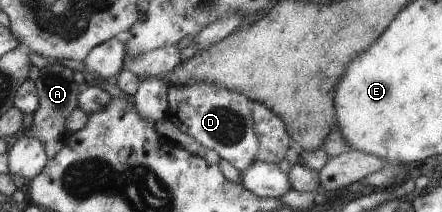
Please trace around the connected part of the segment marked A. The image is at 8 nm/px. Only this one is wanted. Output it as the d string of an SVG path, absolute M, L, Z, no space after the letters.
M49 60L51 64L40 70L40 76L36 81L37 105L33 112L33 120L29 126L22 130L22 134L39 139L46 149L47 159L53 158L64 145L65 136L69 132L67 128L67 120L75 109L79 108L80 93L89 85L87 82L83 84L74 81L74 71L55 64L55 60Z

